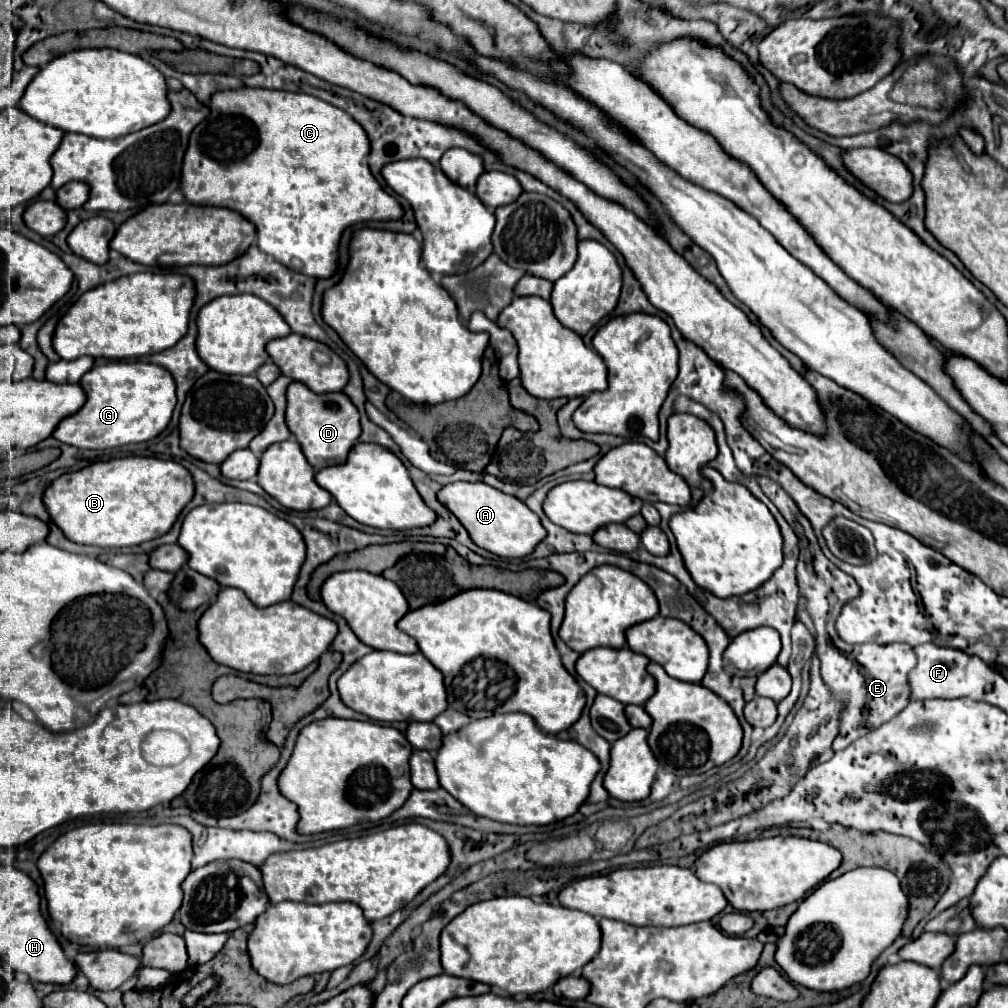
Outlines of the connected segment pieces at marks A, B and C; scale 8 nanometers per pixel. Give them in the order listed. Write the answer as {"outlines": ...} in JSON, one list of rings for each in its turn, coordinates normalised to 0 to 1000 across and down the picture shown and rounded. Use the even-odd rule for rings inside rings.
{"outlines":[[[[478,477],[446,479],[437,485],[435,497],[438,497],[438,501],[442,501],[454,513],[474,543],[494,553],[522,553],[542,533],[542,525],[532,509],[528,509],[516,495],[502,491]]],[[[121,453],[58,473],[46,485],[44,499],[52,517],[69,537],[119,545],[167,529],[190,493],[192,475],[179,459],[155,453]]],[[[240,86],[240,88],[228,88],[228,90],[216,90],[210,94],[208,100],[208,116],[200,120],[192,132],[188,134],[188,144],[183,156],[181,164],[181,189],[185,199],[194,201],[194,203],[212,203],[212,205],[228,205],[230,209],[236,209],[242,213],[246,219],[250,219],[256,227],[256,245],[260,251],[268,253],[272,259],[278,259],[282,265],[294,269],[294,271],[304,271],[313,277],[325,277],[335,269],[335,241],[339,237],[341,227],[345,227],[351,221],[359,219],[385,219],[385,217],[397,217],[399,215],[399,205],[397,201],[385,193],[377,182],[371,178],[365,166],[365,154],[367,154],[367,140],[363,130],[359,128],[357,122],[353,122],[343,110],[321,102],[313,96],[308,94],[298,94],[298,92],[286,92],[286,90],[270,90],[270,88],[250,88],[250,86]]]]}

